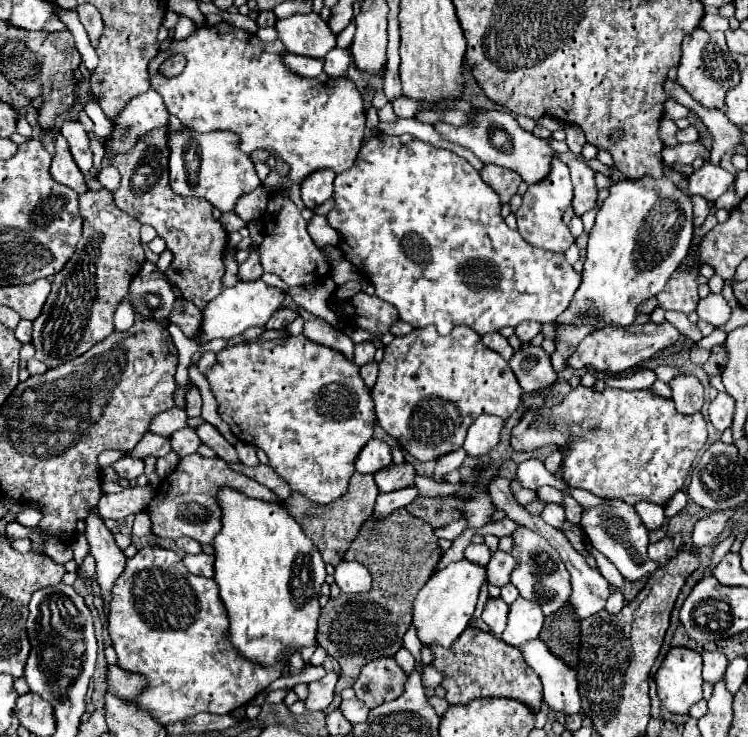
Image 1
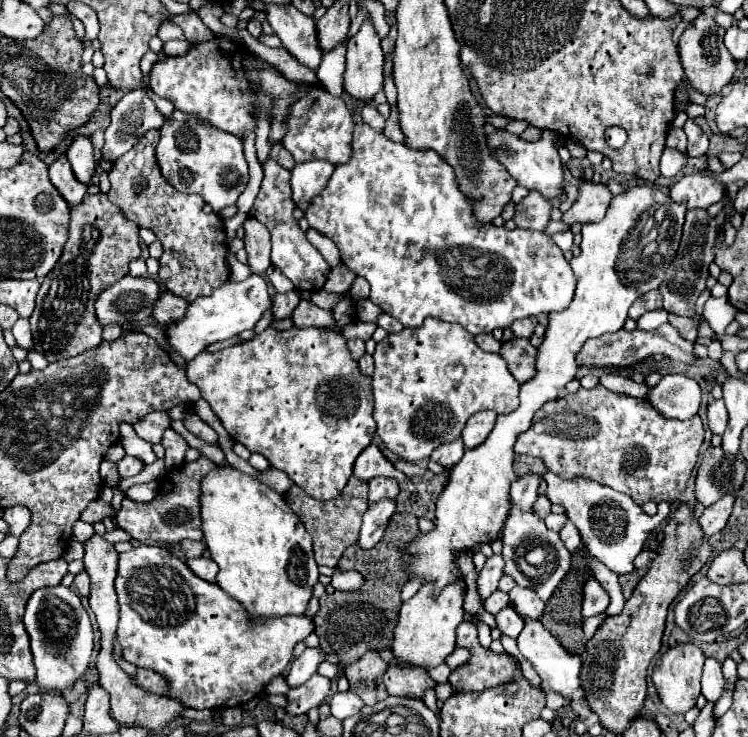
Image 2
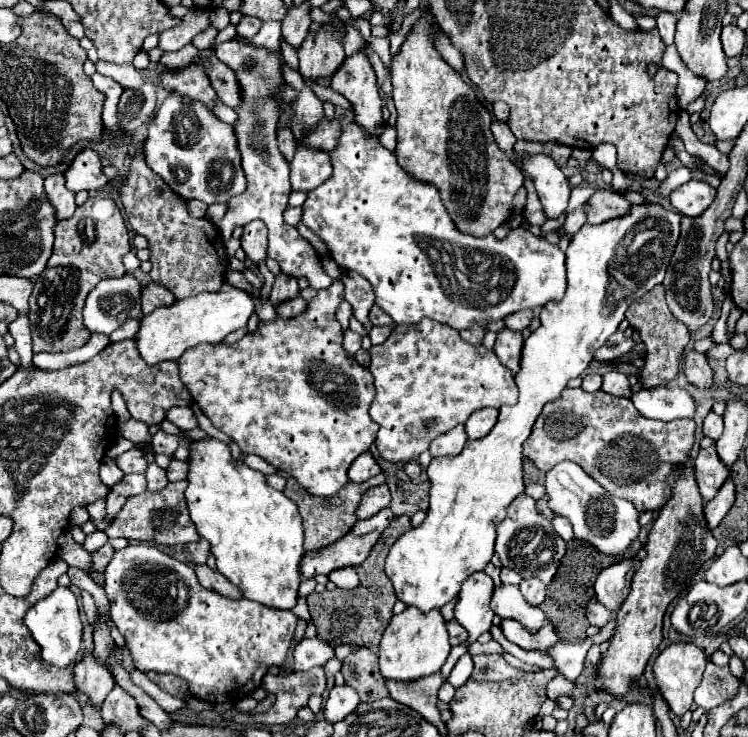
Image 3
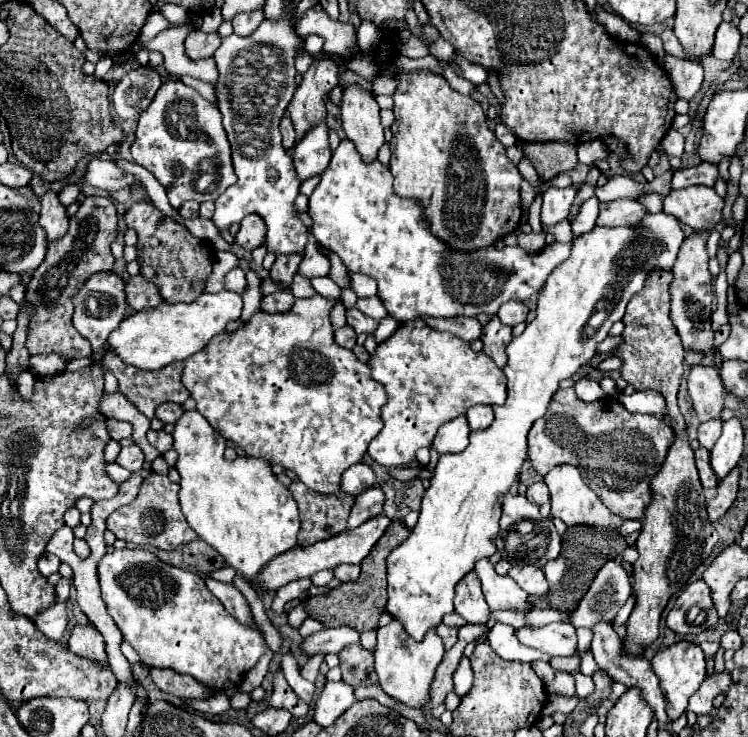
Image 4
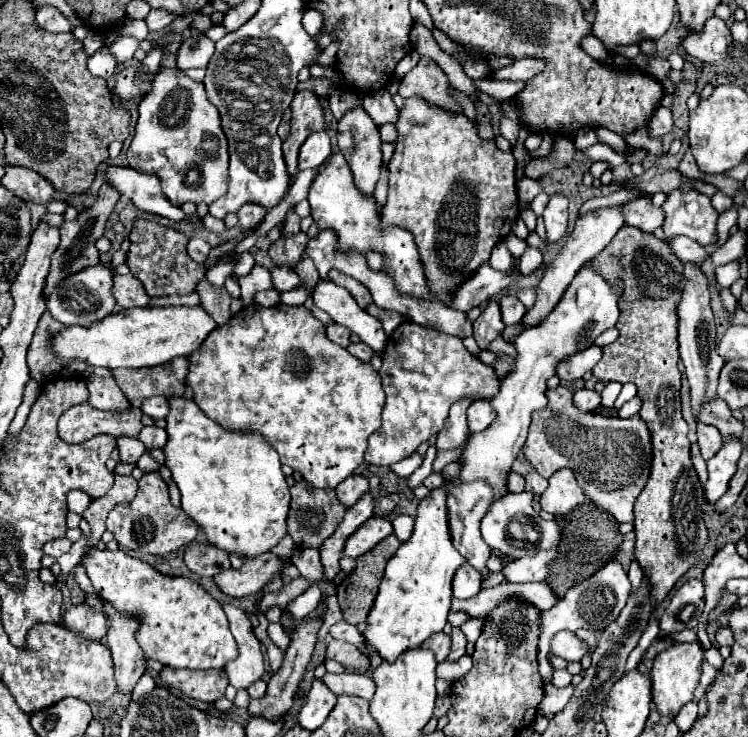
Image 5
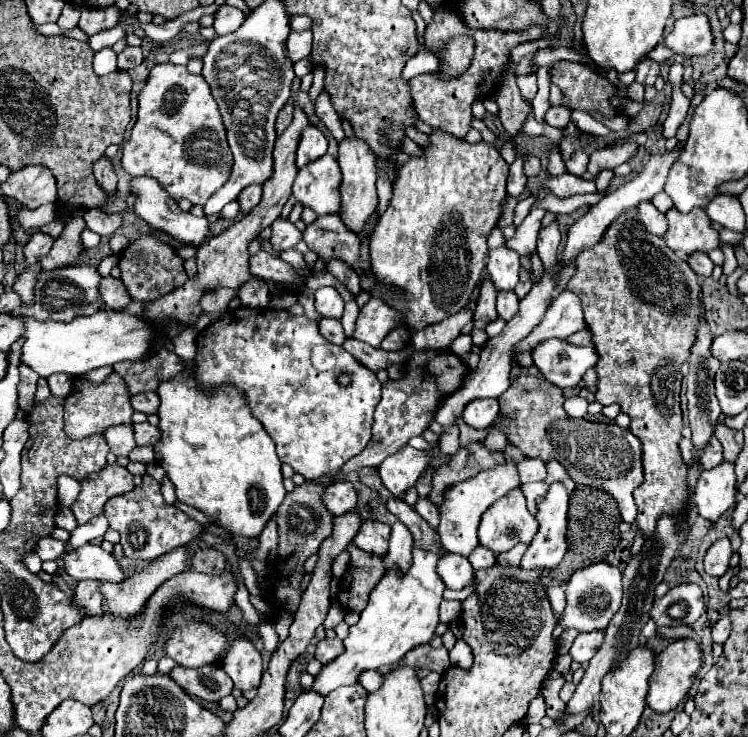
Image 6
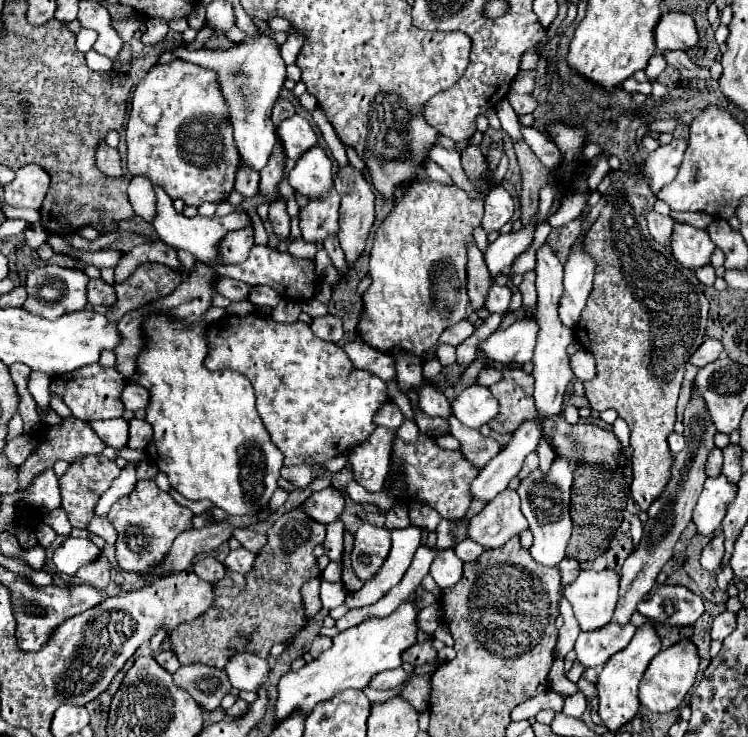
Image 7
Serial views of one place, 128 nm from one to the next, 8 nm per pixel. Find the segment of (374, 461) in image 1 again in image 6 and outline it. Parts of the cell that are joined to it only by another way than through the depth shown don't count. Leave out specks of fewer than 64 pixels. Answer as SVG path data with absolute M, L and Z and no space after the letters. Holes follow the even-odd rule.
M346 480L332 482L324 492L324 504L328 504L328 510L332 510L336 516L354 510L358 504L358 494L354 484Z

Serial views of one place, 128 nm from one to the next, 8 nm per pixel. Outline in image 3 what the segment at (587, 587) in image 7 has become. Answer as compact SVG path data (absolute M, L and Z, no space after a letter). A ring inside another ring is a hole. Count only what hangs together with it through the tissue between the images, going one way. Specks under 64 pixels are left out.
M624 558L608 568L604 568L594 584L596 600L600 600L608 610L616 612L622 604L622 590L626 588L626 572L632 568L632 560ZM504 652L503 654L504 659L513 667L518 668L520 670L523 670L525 672L538 672L541 671L541 668L538 668L537 666L532 666L529 664L526 664L519 659L517 659L515 656Z

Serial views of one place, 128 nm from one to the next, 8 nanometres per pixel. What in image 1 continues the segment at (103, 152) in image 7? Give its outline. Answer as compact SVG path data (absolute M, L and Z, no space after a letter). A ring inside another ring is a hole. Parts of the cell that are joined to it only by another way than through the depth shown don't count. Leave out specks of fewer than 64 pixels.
M104 188L84 192L80 196L80 214L84 218L84 230L80 244L76 246L76 254L68 260L64 270L54 276L52 292L42 308L42 314L34 322L32 346L36 348L36 360L28 362L28 372L32 376L42 374L46 366L56 368L82 356L98 340L110 336L114 326L116 330L128 330L136 320L130 304L132 300L122 298L128 294L132 278L138 276L146 260L140 242L142 224L122 212L116 206L114 196Z

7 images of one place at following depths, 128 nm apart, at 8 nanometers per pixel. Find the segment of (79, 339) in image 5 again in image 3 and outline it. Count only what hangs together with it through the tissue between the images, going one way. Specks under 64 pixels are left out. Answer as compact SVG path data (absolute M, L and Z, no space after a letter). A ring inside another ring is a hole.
M224 282L218 292L204 292L188 300L178 300L168 308L158 308L144 316L136 336L140 354L148 364L158 364L164 360L178 360L188 348L198 344L220 344L230 332L246 328L250 316L254 314L254 296L246 290L234 288Z

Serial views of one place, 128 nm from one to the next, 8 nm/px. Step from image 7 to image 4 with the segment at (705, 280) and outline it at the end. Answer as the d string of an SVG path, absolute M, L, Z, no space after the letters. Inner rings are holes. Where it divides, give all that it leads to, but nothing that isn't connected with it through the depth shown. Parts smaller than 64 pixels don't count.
M664 212L648 214L646 220L640 222L640 224L636 224L636 226L624 226L624 228L594 226L590 232L586 232L586 234L574 238L570 258L564 260L564 262L560 264L560 268L556 268L556 272L552 272L552 276L548 276L548 280L546 280L546 284L544 284L544 288L542 288L542 292L540 292L540 298L538 298L538 308L536 308L536 318L534 318L534 322L530 322L530 324L526 326L526 330L524 330L520 336L512 338L510 346L506 348L508 364L504 366L504 374L506 374L506 378L508 378L508 400L506 400L502 406L494 406L496 420L492 422L492 426L488 426L486 430L480 430L480 432L472 432L472 434L470 434L470 444L468 444L468 448L466 448L464 452L458 452L458 454L442 454L442 456L438 458L436 476L432 476L430 488L426 490L426 494L424 494L424 498L422 498L422 508L420 508L418 524L414 526L414 530L410 532L410 536L408 536L400 546L396 546L396 548L390 552L390 556L388 556L388 560L386 560L386 562L388 562L388 604L386 604L386 610L388 610L396 620L400 620L400 622L404 624L406 632L408 632L414 640L422 640L424 634L426 634L430 628L436 628L436 626L442 622L442 616L444 616L444 614L454 612L452 602L454 602L454 588L458 586L458 582L460 582L468 572L474 570L474 566L476 566L478 560L490 558L490 556L496 552L494 538L500 534L498 520L500 520L500 514L502 514L502 498L504 498L506 494L518 494L520 470L522 470L522 464L524 464L524 460L526 460L526 456L528 456L528 454L526 454L526 434L528 434L528 430L532 428L534 420L538 420L540 416L544 416L544 412L546 412L546 408L548 408L548 404L550 404L554 392L558 390L560 380L574 376L574 374L580 370L580 366L588 364L588 362L596 356L598 344L610 334L612 324L618 322L618 320L622 320L624 310L626 310L626 304L630 302L630 298L632 298L634 294L638 294L638 292L644 288L644 282L646 282L646 278L650 276L650 272L654 272L654 270L670 270L670 268L672 268L672 264L674 264L674 260L676 260L676 254L678 254L678 250L680 250L680 244L684 242L684 236L686 236L686 232L680 228L680 222L678 222L674 216L668 216L668 214L664 214ZM596 312L604 312L604 322L602 322L596 330L590 330L588 324L590 324L590 318L592 318Z

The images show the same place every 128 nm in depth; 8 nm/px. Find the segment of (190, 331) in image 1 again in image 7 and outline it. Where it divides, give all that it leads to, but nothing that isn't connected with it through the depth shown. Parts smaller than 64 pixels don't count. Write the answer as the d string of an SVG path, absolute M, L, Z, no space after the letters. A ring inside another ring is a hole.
M94 278L88 282L88 302L96 306L112 306L116 302L116 292L112 284L106 284L102 278Z

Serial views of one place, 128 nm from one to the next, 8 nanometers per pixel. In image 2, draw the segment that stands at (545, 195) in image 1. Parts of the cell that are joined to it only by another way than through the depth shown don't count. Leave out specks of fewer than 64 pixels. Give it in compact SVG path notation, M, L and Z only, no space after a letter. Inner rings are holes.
M532 190L524 200L520 200L516 204L514 222L522 230L546 232L546 228L550 224L550 212L552 212L552 200L548 200L540 192Z

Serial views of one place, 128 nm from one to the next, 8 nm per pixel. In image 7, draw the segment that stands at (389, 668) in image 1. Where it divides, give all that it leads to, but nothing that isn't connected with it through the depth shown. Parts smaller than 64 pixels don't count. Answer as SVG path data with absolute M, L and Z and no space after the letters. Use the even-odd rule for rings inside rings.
M318 636L314 642L312 642L312 648L310 648L310 654L314 658L318 658L324 650L328 650L332 646L332 638L326 638L326 636Z

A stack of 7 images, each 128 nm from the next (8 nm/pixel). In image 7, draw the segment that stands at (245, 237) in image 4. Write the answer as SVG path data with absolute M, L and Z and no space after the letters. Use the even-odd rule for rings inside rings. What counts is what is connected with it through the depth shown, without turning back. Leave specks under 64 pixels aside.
M238 168L234 190L242 194L242 198L254 198L258 194L258 184L260 184L258 172L252 172L250 168Z

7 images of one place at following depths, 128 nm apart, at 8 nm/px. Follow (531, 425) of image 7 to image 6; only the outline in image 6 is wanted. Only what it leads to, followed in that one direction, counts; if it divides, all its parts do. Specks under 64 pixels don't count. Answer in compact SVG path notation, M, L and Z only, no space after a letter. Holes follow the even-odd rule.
M508 462L504 466L484 470L474 478L468 478L464 482L448 486L442 492L440 524L438 524L438 534L440 534L442 546L448 548L448 552L452 552L452 554L460 554L460 556L468 558L480 546L478 524L480 524L480 518L486 512L486 508L518 486L520 486L520 482L518 482L516 464L508 464Z

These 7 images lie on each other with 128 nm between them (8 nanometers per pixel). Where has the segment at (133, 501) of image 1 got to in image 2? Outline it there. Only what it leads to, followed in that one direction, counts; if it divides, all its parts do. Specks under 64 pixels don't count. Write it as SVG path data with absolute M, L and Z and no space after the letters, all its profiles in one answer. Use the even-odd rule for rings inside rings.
M148 482L148 484L136 484L126 490L126 498L134 502L148 502L154 500L158 494L158 482ZM100 498L92 500L92 504L88 504L88 508L86 508L86 512L82 512L82 520L88 524L100 522L106 516L114 516L114 506L110 502L100 500Z

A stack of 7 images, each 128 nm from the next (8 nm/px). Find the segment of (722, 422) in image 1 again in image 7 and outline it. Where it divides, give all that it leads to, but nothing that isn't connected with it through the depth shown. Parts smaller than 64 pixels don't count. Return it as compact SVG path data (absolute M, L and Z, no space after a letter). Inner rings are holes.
M714 448L708 456L708 462L706 462L706 474L708 476L718 476L720 472L722 472L722 450Z

